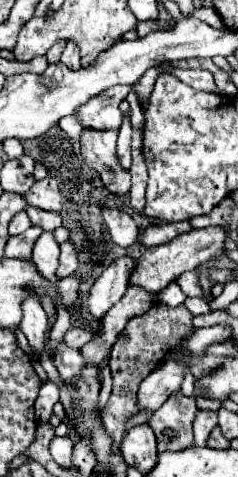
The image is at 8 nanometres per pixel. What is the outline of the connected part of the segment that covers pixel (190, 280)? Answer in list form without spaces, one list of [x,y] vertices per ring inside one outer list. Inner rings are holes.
[[[188,271],[181,274],[176,282],[187,297],[202,296],[199,279],[195,271]]]

